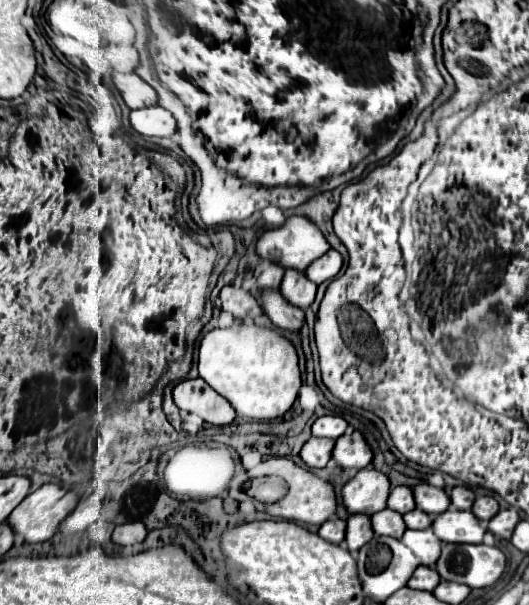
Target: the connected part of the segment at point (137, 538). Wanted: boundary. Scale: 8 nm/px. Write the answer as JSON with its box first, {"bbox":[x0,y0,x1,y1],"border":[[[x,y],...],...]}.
{"bbox":[113,522,147,546],"border":[[[129,522],[129,524],[121,524],[115,528],[113,532],[113,544],[119,546],[131,546],[131,544],[139,544],[143,542],[147,536],[147,530],[141,522]]]}

